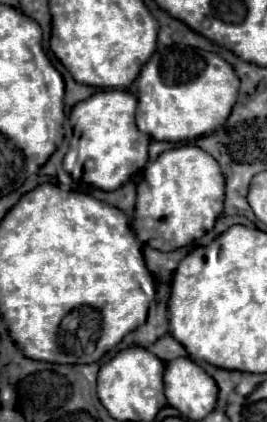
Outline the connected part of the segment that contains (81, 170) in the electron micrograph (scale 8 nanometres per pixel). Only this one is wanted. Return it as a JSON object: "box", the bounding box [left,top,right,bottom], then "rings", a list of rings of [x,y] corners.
{"box":[63,91,151,191],"rings":[[[99,91],[77,103],[71,111],[73,136],[63,159],[63,168],[74,181],[95,185],[103,191],[119,189],[133,173],[147,163],[147,147],[151,137],[141,133],[135,123],[137,99],[127,91]]]}

